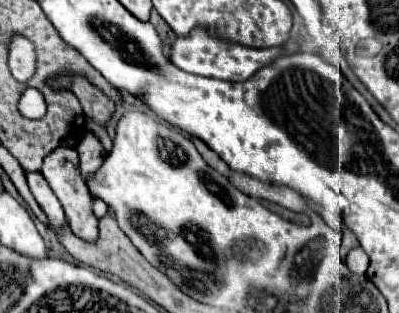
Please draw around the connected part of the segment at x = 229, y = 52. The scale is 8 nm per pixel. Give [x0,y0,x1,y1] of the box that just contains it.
[171,29,285,81]

